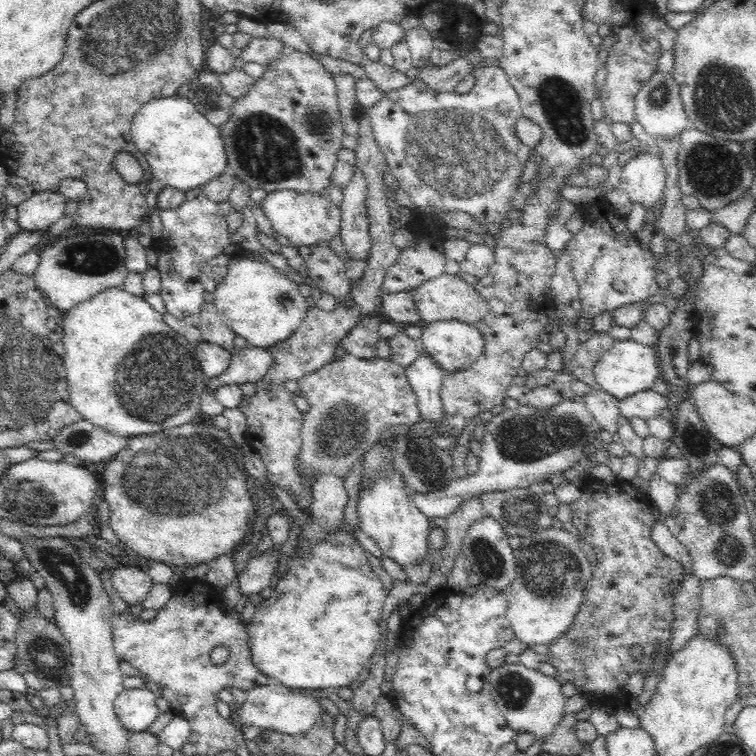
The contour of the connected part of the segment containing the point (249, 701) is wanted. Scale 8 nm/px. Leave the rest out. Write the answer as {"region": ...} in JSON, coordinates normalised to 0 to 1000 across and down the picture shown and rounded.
{"region":[[[357,901],[349,907],[340,907],[324,914],[325,925],[316,934],[316,944],[321,960],[339,960],[345,966],[360,966],[361,968],[373,968],[374,971],[399,971],[407,963],[413,963],[421,952],[421,944],[427,937],[421,931],[418,923],[402,919],[384,917],[381,909]]]}

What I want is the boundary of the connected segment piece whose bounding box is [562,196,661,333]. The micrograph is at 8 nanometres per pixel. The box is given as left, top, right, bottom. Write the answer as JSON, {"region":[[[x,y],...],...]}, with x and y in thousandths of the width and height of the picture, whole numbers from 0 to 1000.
{"region":[[[800,259],[765,270],[762,278],[770,288],[770,304],[749,320],[743,333],[754,340],[754,356],[765,377],[770,403],[770,415],[765,418],[786,422],[782,440],[798,440],[807,434],[811,413],[820,405],[853,398],[874,386],[862,361],[865,340],[861,332],[851,328],[847,304],[835,307],[831,300],[832,284],[820,287]]]}

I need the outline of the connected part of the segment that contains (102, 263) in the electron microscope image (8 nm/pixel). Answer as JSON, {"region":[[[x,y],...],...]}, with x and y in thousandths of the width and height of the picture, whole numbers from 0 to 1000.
{"region":[[[122,308],[122,312],[98,312],[79,317],[56,331],[53,352],[40,368],[44,381],[49,381],[56,389],[63,389],[66,399],[85,415],[127,389],[144,384],[144,380],[163,378],[169,360],[161,315],[149,308],[146,312]]]}

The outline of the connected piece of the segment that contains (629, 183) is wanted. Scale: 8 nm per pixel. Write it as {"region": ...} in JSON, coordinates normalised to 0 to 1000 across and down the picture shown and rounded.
{"region":[[[857,201],[827,205],[828,213],[821,220],[820,249],[833,261],[833,265],[852,270],[856,275],[866,275],[874,263],[880,249],[881,224],[870,204],[862,205]]]}

